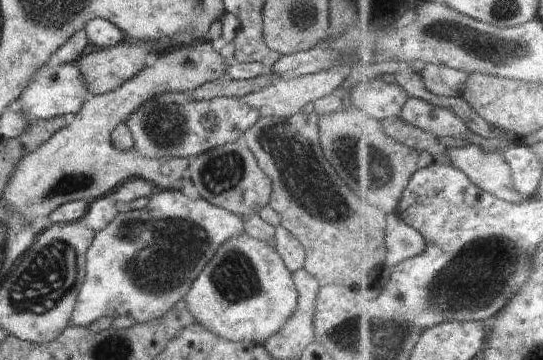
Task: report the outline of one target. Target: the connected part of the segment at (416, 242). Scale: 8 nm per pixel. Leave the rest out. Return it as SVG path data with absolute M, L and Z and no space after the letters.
M389 216L389 266L383 274L383 286L389 282L389 278L403 260L413 258L417 254L423 254L427 250L427 240L423 234L409 224L405 224L399 216Z

